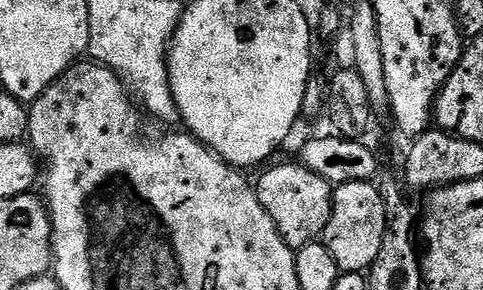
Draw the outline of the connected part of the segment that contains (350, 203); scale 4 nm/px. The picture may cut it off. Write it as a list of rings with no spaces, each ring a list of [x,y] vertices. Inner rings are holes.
[[[351,181],[336,184],[333,192],[333,216],[327,221],[323,242],[331,257],[335,257],[338,272],[368,272],[382,248],[387,229],[387,209],[376,182]]]

